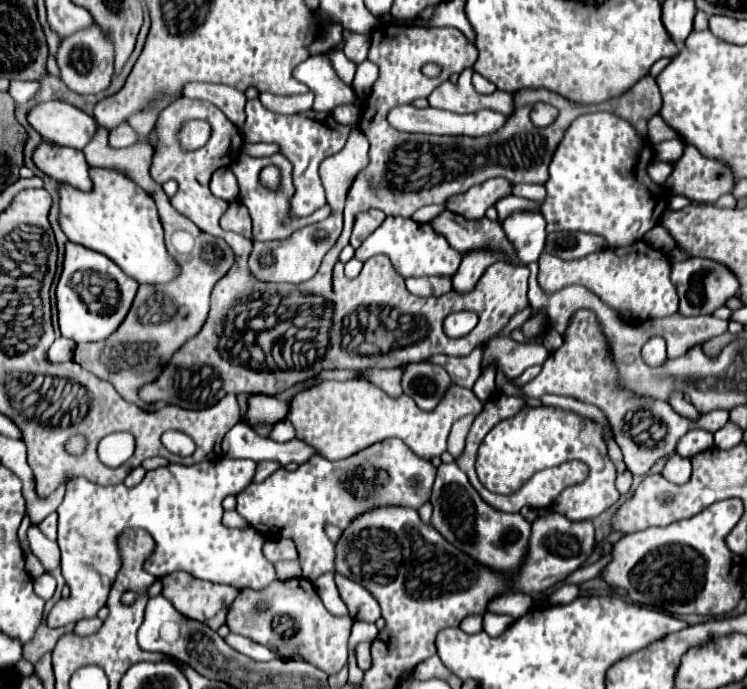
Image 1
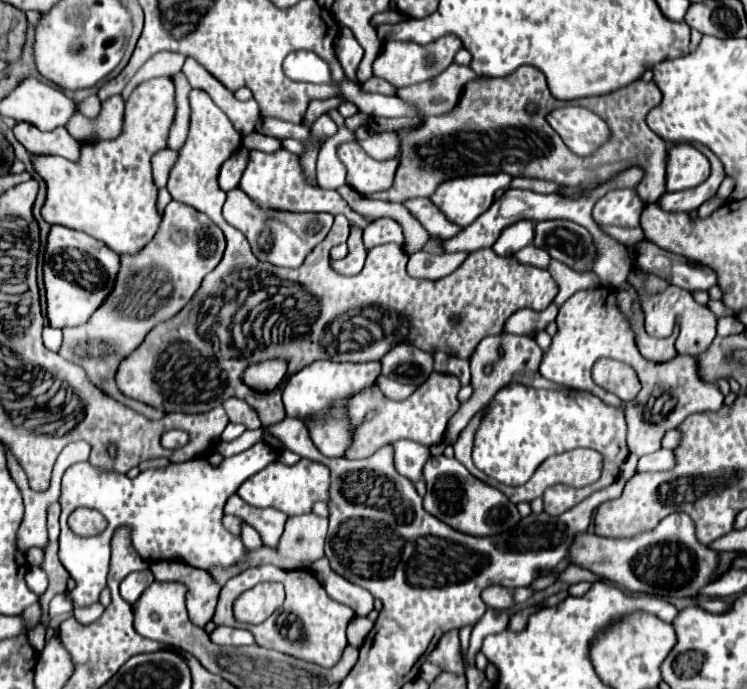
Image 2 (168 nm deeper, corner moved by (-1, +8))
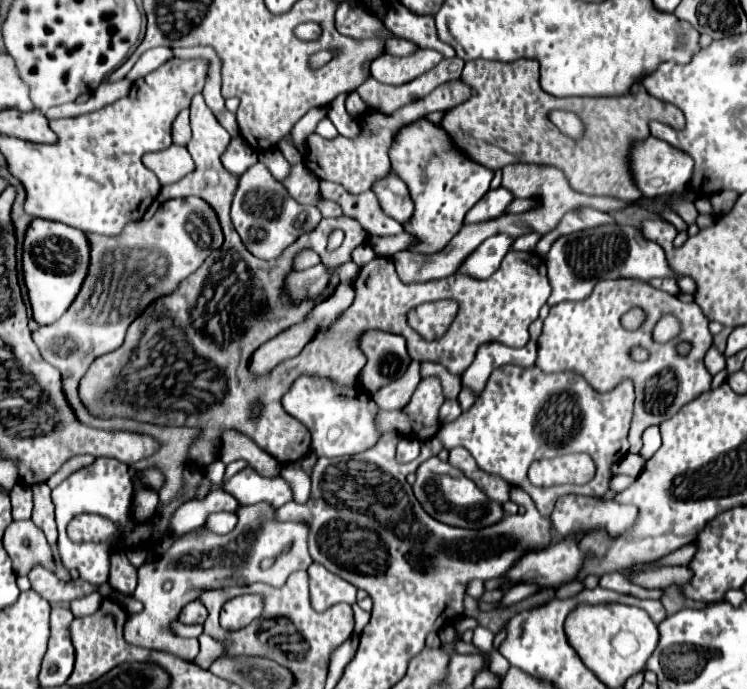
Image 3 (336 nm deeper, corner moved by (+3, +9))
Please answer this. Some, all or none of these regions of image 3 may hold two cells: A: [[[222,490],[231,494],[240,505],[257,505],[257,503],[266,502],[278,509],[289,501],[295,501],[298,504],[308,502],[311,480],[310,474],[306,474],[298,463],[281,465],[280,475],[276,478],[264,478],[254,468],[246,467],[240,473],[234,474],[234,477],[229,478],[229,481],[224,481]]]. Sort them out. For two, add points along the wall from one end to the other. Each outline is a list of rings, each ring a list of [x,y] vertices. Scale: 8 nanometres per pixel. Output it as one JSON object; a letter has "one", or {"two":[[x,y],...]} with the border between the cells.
{"A":{"two":[[279,475],[289,484],[292,500]]}}

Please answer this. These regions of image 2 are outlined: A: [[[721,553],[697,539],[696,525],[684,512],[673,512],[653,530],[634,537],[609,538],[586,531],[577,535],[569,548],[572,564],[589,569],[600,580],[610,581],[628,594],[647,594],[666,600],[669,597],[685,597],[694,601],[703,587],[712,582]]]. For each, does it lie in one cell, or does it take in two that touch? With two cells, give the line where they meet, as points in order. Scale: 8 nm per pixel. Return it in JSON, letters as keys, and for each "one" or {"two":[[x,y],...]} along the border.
{"A":"one"}

